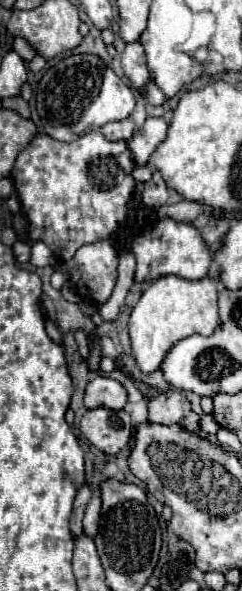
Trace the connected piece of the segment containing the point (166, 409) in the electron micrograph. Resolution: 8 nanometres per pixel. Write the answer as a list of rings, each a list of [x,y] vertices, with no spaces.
[[[165,390],[149,400],[149,420],[155,424],[177,424],[191,414],[191,404],[179,390]]]

